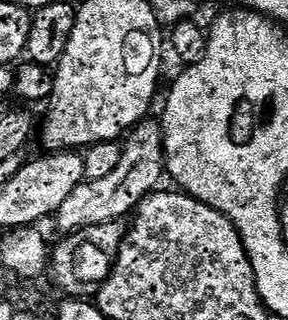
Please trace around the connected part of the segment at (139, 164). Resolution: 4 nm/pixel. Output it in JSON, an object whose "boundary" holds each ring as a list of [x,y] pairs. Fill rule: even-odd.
{"boundary":[[[146,120],[133,128],[124,143],[121,151],[121,158],[116,168],[110,172],[105,178],[99,180],[86,179],[79,184],[76,190],[62,203],[58,211],[55,213],[57,226],[61,230],[60,233],[70,234],[78,232],[83,228],[91,225],[114,223],[115,221],[124,219],[125,214],[130,215],[135,208],[138,207],[140,201],[144,197],[153,192],[160,184],[158,184],[165,176],[165,153],[163,150],[163,134],[162,127],[153,120]]]}

